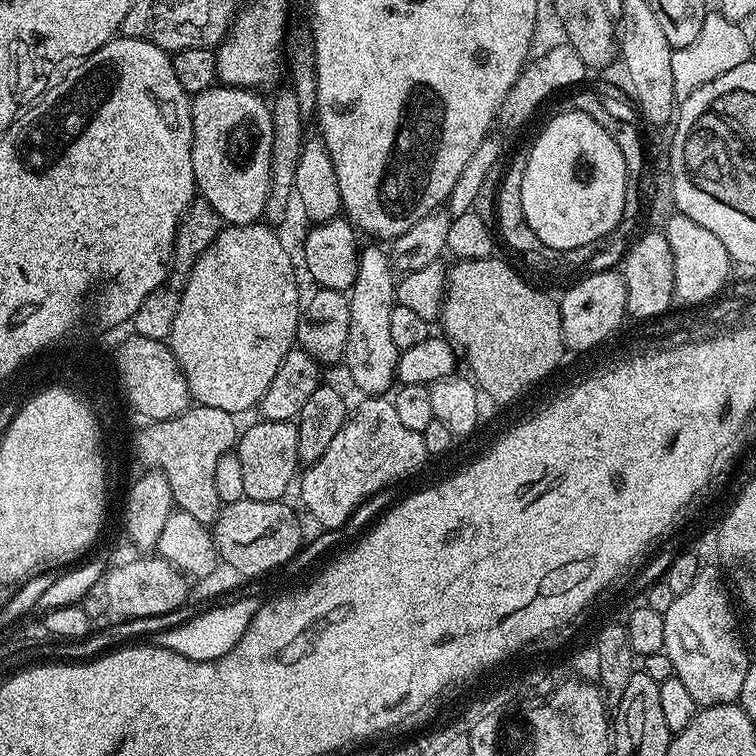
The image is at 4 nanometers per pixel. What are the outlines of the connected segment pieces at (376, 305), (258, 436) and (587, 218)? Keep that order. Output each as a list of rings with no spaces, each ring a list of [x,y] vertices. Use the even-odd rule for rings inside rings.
[[[365,247],[358,262],[358,278],[347,293],[350,302],[350,334],[346,334],[346,350],[342,361],[348,367],[348,376],[368,398],[376,398],[397,379],[396,367],[401,349],[390,334],[390,314],[396,307],[396,281],[389,253],[380,248]]]
[[[261,419],[239,433],[234,457],[240,463],[240,488],[245,497],[258,502],[279,500],[288,487],[293,487],[301,467],[298,458],[298,430],[291,420]]]
[[[560,112],[556,117],[545,126],[540,132],[540,137],[533,142],[532,146],[527,149],[529,162],[526,164],[525,174],[522,177],[522,214],[526,214],[526,222],[530,230],[546,243],[552,246],[554,250],[572,251],[575,247],[584,246],[586,243],[597,243],[602,239],[611,237],[611,232],[620,224],[620,219],[624,216],[624,207],[630,204],[627,196],[627,188],[630,185],[627,176],[626,161],[622,158],[622,150],[619,149],[618,143],[607,133],[602,125],[599,125],[594,118],[590,118],[582,112]]]

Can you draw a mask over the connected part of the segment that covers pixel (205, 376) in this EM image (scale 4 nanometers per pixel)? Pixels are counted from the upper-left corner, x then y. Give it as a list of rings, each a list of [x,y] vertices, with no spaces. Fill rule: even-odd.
[[[267,223],[234,224],[221,227],[218,238],[210,242],[210,246],[198,258],[196,265],[192,267],[192,273],[188,276],[186,286],[180,292],[180,305],[178,314],[174,318],[174,326],[170,330],[167,343],[170,345],[177,362],[180,364],[191,399],[199,406],[210,406],[214,410],[226,410],[233,414],[241,414],[247,408],[255,409],[261,398],[270,390],[270,382],[274,382],[274,374],[278,374],[278,366],[286,358],[286,354],[296,344],[296,327],[300,321],[302,311],[302,296],[300,300],[300,284],[296,281],[296,268],[292,265],[293,253],[287,252],[285,247],[278,242],[275,231]]]

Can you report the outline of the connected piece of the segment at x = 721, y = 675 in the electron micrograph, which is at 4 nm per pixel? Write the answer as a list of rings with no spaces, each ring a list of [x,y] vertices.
[[[701,567],[698,578],[694,578],[694,586],[690,586],[686,594],[677,596],[670,610],[662,614],[664,653],[670,658],[674,675],[685,684],[690,694],[694,694],[700,706],[739,701],[742,682],[746,682],[746,670],[750,663],[748,652],[744,649],[745,637],[742,632],[740,637],[736,629],[729,589],[722,583],[721,573],[713,568]]]

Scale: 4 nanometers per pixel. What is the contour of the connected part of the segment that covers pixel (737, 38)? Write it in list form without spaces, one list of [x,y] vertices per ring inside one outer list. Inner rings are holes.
[[[720,10],[705,11],[702,31],[698,38],[690,42],[690,46],[674,48],[671,57],[671,73],[674,76],[674,90],[677,97],[689,96],[698,86],[706,86],[706,82],[714,82],[714,78],[722,78],[726,70],[734,70],[734,66],[742,66],[753,59],[750,50],[749,33],[744,33],[743,23],[731,20]]]

